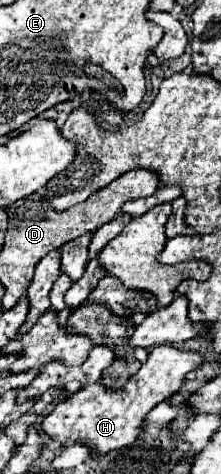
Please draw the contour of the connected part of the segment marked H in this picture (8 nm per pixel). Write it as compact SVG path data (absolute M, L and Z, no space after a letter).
M168 344L154 346L148 354L146 364L134 376L128 378L124 388L110 390L100 382L80 388L78 392L62 400L44 418L42 430L60 444L66 444L68 440L86 440L86 444L92 446L92 450L98 454L106 454L110 450L130 446L142 434L142 424L146 414L162 400L168 400L172 394L176 394L186 374L202 366L202 362L204 360L200 352L178 350Z

